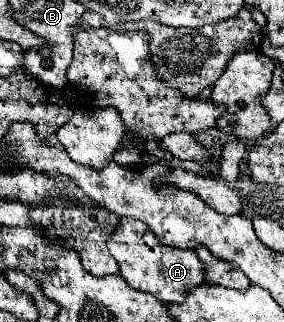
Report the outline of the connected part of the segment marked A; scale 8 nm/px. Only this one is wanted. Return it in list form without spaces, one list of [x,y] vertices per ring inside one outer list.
[[[121,219],[117,231],[107,241],[107,247],[119,265],[121,277],[131,285],[131,289],[147,291],[165,305],[183,303],[191,289],[207,283],[203,261],[197,257],[193,249],[177,249],[161,245],[159,239],[151,233],[151,229],[143,225],[143,221]]]

